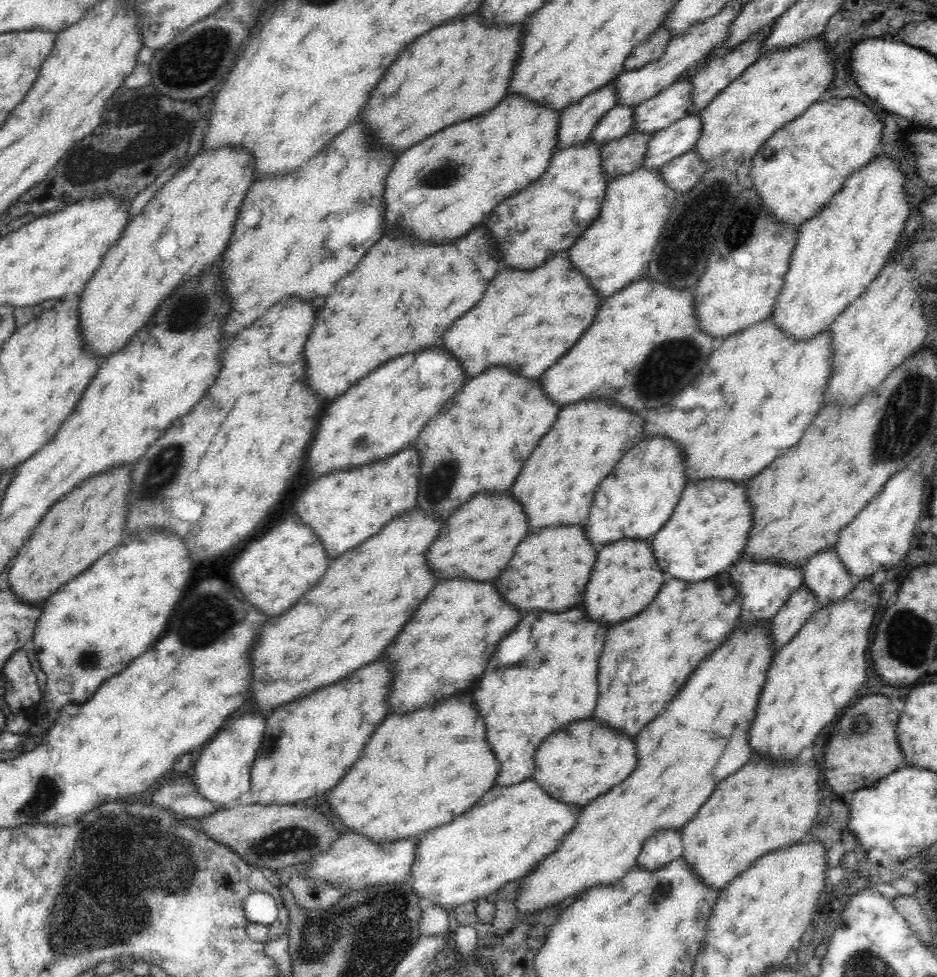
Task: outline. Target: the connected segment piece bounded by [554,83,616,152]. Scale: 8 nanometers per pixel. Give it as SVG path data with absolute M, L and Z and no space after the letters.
M608 83L601 89L570 105L560 114L558 134L556 134L556 151L572 148L572 145L584 143L594 126L602 116L616 106L614 85Z

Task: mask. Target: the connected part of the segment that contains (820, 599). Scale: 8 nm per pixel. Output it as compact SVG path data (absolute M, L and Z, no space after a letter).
M834 547L812 556L802 568L802 574L802 585L816 597L817 609L837 603L853 591L855 581L838 559Z

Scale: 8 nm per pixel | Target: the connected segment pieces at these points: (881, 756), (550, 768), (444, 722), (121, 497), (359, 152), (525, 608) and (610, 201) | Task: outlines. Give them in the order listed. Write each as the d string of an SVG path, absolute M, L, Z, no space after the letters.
M866 696L866 698L860 698L854 706L848 706L846 710L858 710L858 718L864 716L864 725L866 718L868 718L870 720L870 728L864 730L862 736L858 736L854 732L848 732L846 724L840 724L842 728L836 724L836 730L832 732L832 736L826 742L826 748L822 750L822 754L824 754L824 769L821 771L821 778L826 781L826 785L828 785L830 790L841 796L861 788L870 788L887 774L894 772L898 768L904 768L904 758L902 758L902 752L900 752L900 746L898 746L898 740L896 740L898 710L892 706L890 698L886 698L886 696Z
M584 720L546 738L536 750L536 772L532 778L549 797L566 805L584 808L596 796L630 776L636 766L636 744L610 728Z
M462 696L410 714L390 714L368 740L364 756L360 756L336 788L331 788L326 803L334 818L357 836L364 836L375 844L408 840L464 814L494 787L496 776L498 762L484 742L484 724L476 712L472 696Z
M114 467L85 480L75 489L48 510L12 560L8 571L9 589L22 603L34 605L36 602L42 603L42 600L46 602L46 598L59 591L60 586L68 584L86 568L90 568L100 556L104 556L104 552L112 550L122 540L128 510L126 496L130 492L130 468Z
M352 124L350 128L346 128L340 136L336 136L330 144L326 144L326 148L316 154L312 160L309 160L300 166L298 172L294 172L290 176L280 176L280 178L265 178L260 182L253 182L248 188L244 200L240 205L240 212L236 214L234 220L234 234L230 238L230 244L226 248L226 252L222 254L222 280L226 284L226 296L230 298L230 314L224 320L226 324L222 324L222 338L232 340L238 332L242 332L244 328L250 326L250 322L254 322L258 316L262 316L272 305L280 302L280 298L288 298L288 296L300 296L302 300L314 300L320 296L328 296L330 294L330 286L334 286L342 276L346 276L348 272L352 272L352 268L356 268L358 260L366 256L368 248L372 244L376 244L376 240L380 240L382 230L384 230L384 202L382 202L382 194L384 194L384 182L386 182L386 174L392 168L394 158L390 154L386 154L384 150L376 148L376 144L368 144L368 138L364 134L364 128L360 124Z
M558 526L544 528L534 534L528 534L516 548L508 568L494 580L496 590L508 604L516 606L522 612L566 612L568 608L578 608L582 604L584 588L596 560L596 550L586 540L586 534L580 526Z
M646 167L608 182L600 214L569 248L568 258L572 267L588 278L602 298L612 296L643 278L660 232L679 194L662 183L659 170L650 171Z

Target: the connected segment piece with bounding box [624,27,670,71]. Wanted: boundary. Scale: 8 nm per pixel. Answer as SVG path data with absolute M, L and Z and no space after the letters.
M658 27L652 35L632 49L624 60L624 71L633 71L658 60L666 52L669 41L668 31L664 27Z

